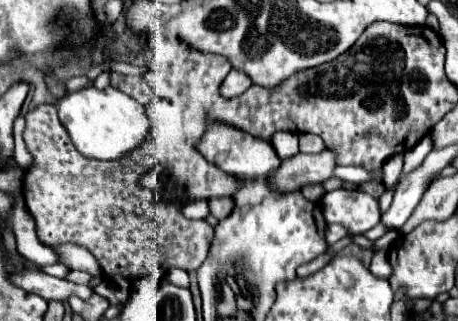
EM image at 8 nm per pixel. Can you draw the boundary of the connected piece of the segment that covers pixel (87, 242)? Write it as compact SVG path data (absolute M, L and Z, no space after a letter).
M150 101L146 105L146 113L150 117L150 133L144 139L140 147L126 153L122 159L116 161L96 161L86 159L70 141L68 131L58 121L56 107L54 105L38 105L36 109L26 113L26 129L24 129L24 141L28 151L34 155L34 163L24 175L24 201L30 211L30 215L36 221L36 233L38 239L46 245L58 245L58 243L80 243L92 251L92 255L98 259L106 279L112 281L112 285L120 289L134 291L136 281L148 281L146 285L164 285L166 272L172 267L184 269L184 271L196 271L200 263L208 255L210 239L214 236L214 227L204 220L190 220L180 215L178 207L172 203L158 203L154 199L154 193L150 189L142 189L138 185L138 179L152 169L158 161L166 161L166 177L174 179L176 183L182 183L186 191L218 191L218 195L232 195L232 191L238 187L238 179L232 175L222 173L216 167L190 167L190 159L194 151L194 145L180 133L178 129L172 129L172 123L180 123L180 115L176 115L174 121L174 107L162 109L156 105L156 101Z

